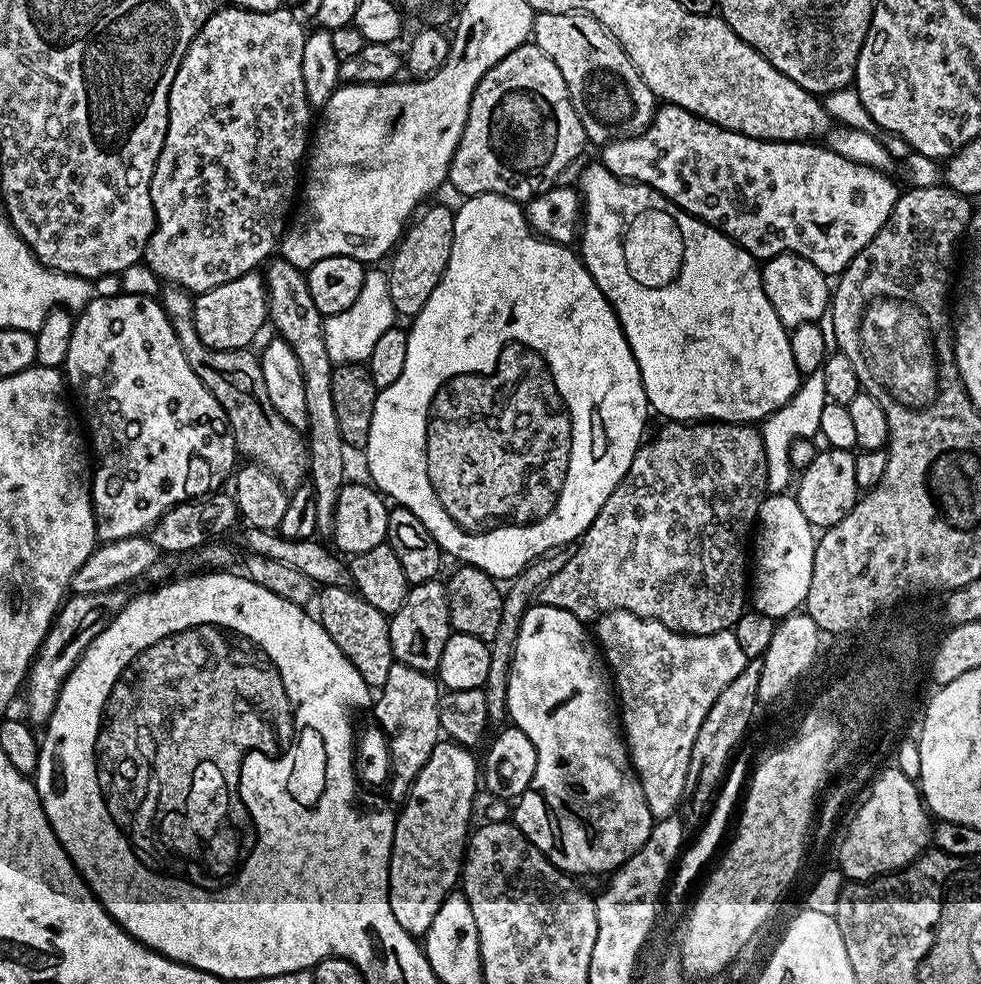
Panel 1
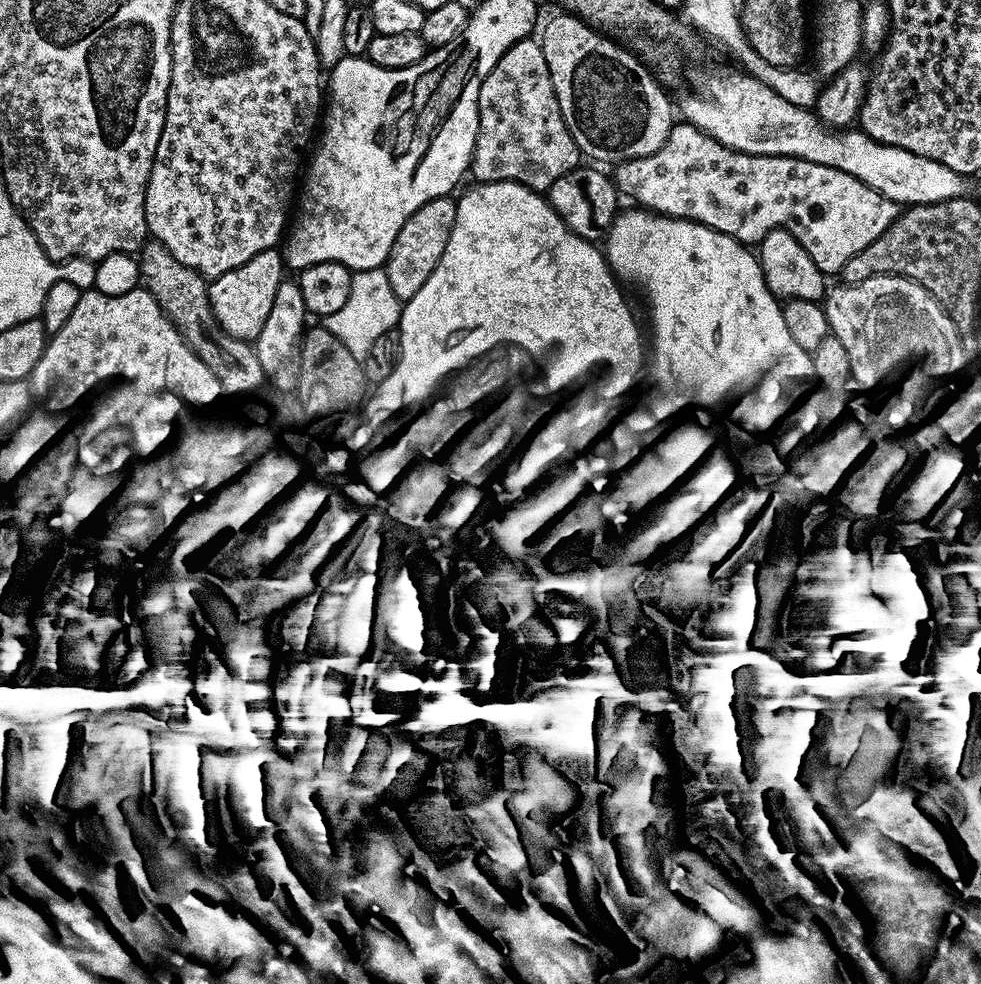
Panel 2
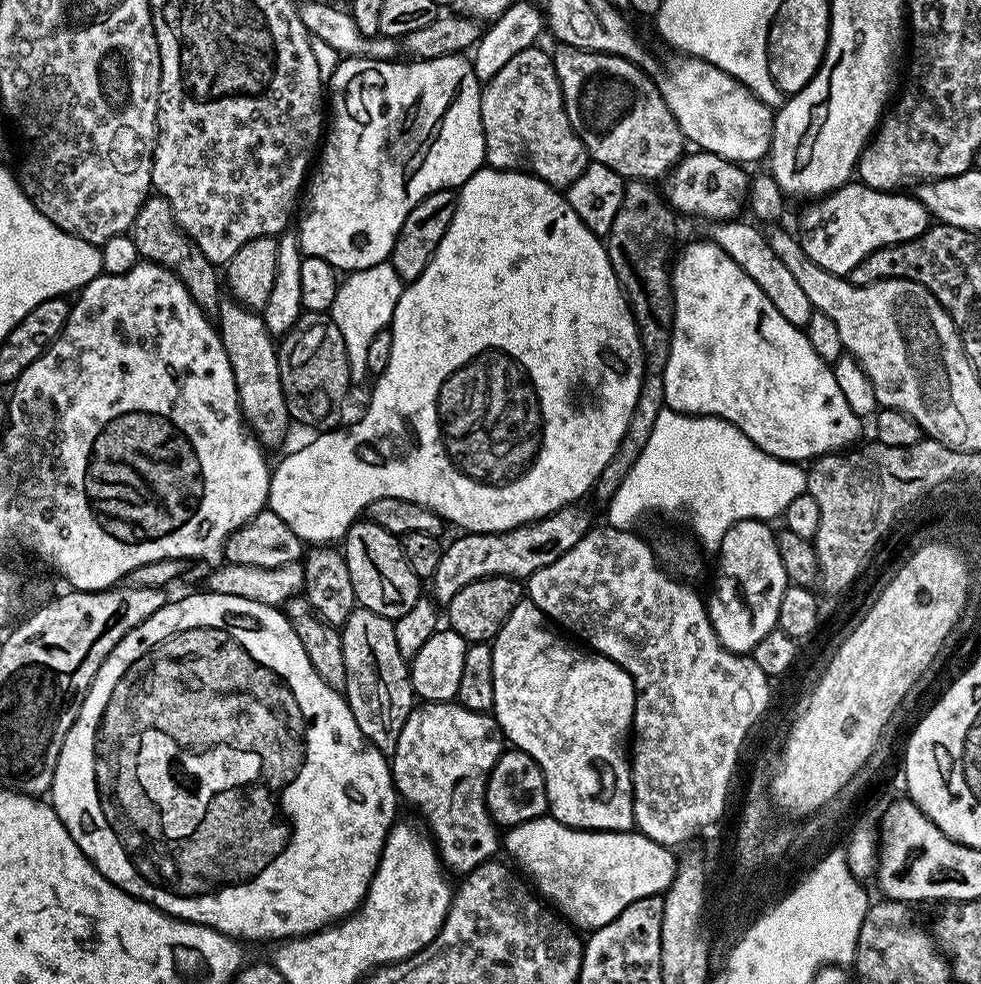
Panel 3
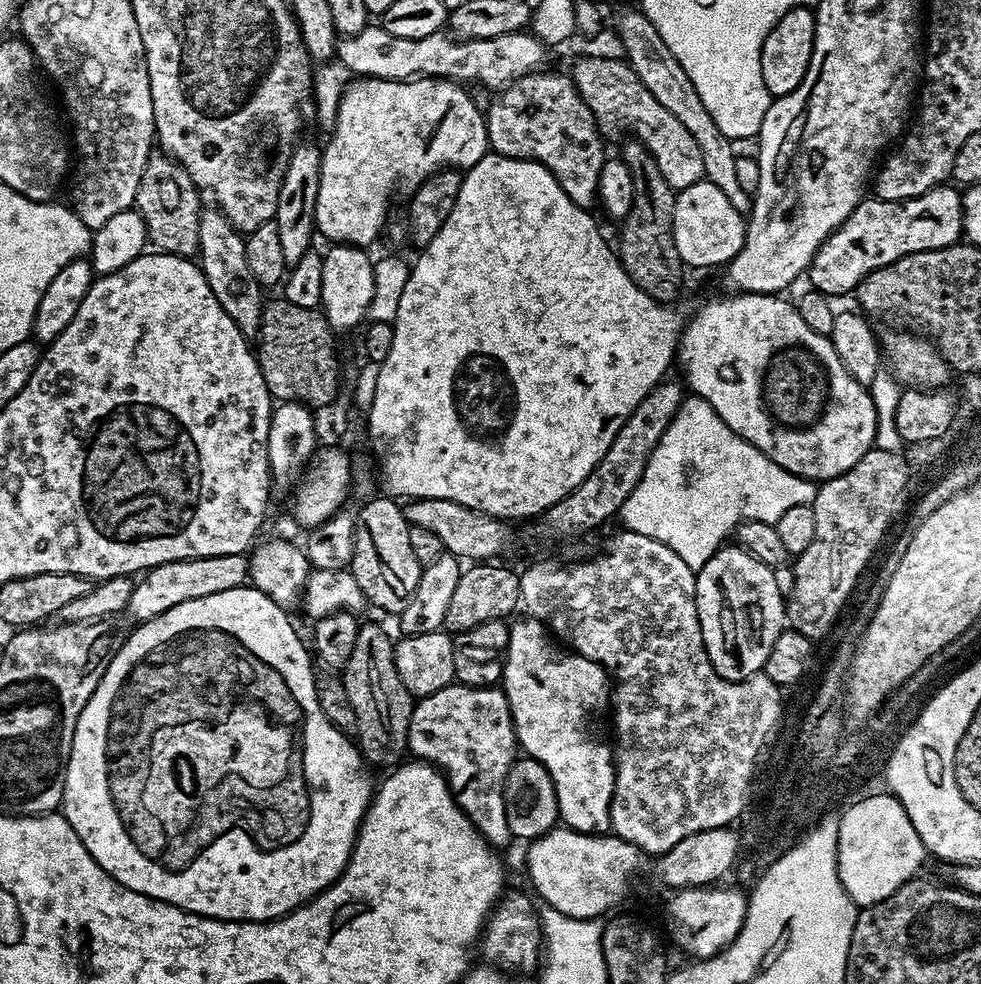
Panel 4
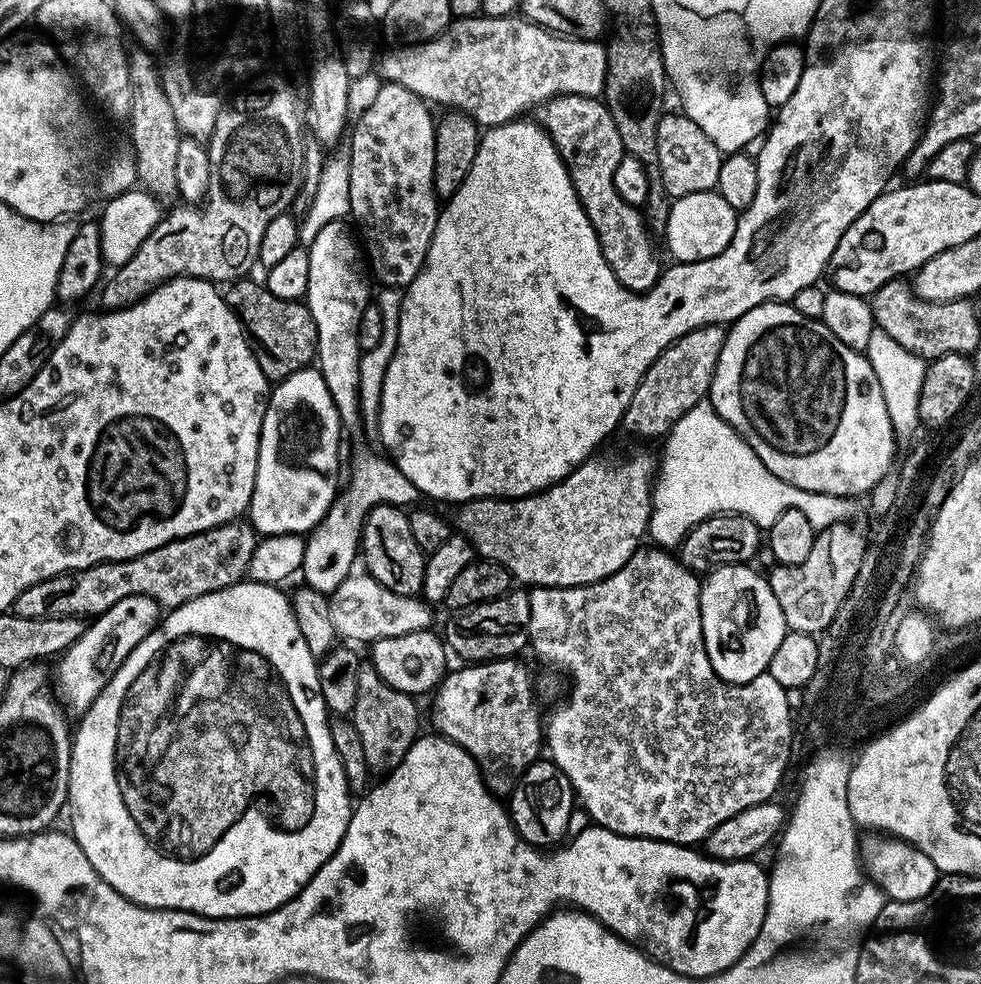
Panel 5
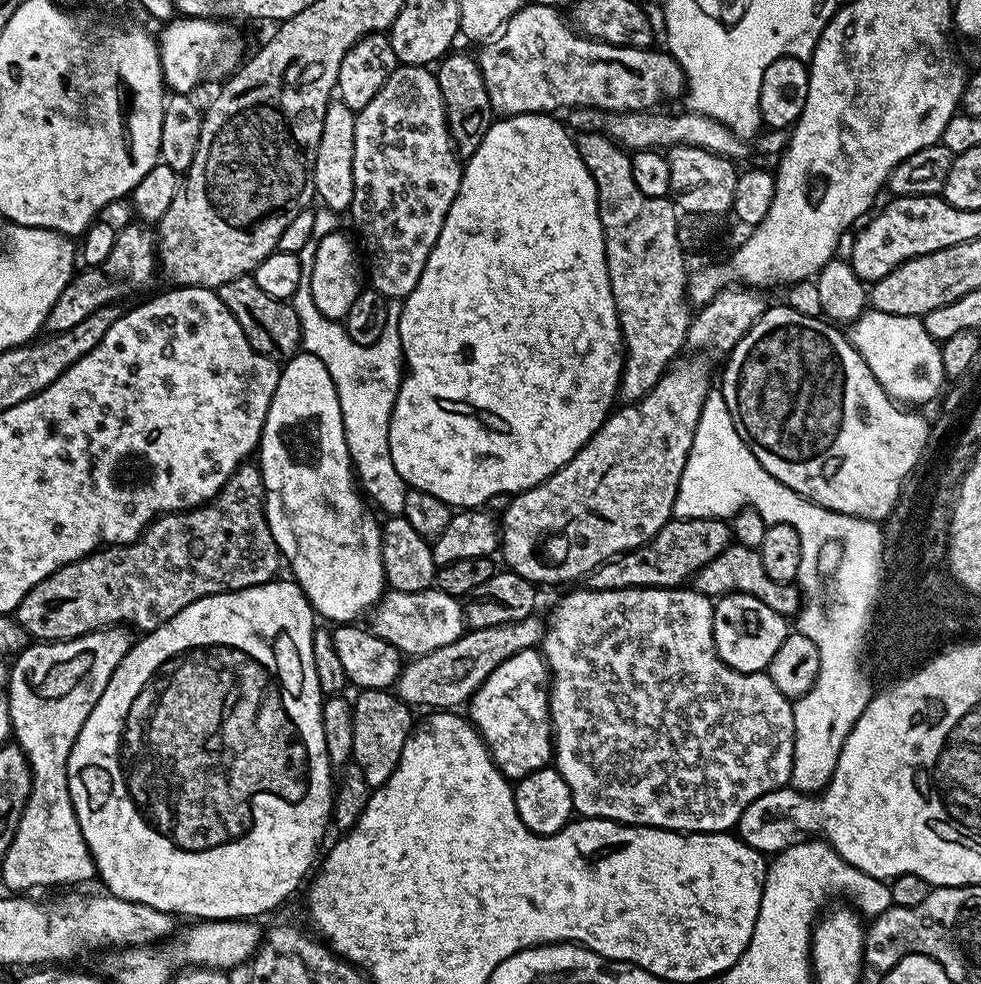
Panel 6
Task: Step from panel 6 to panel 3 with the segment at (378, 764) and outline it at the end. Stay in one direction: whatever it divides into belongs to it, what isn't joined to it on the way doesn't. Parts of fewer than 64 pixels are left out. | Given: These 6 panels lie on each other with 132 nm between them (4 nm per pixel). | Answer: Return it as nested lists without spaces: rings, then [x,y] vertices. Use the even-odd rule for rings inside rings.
[[[358,606],[342,625],[340,637],[342,654],[346,658],[346,686],[342,692],[354,714],[354,722],[358,722],[358,730],[362,730],[364,739],[368,743],[391,758],[398,746],[398,734],[402,734],[406,726],[406,718],[414,707],[410,664],[398,652],[393,621],[387,620],[382,614],[374,614],[374,610],[366,610]]]

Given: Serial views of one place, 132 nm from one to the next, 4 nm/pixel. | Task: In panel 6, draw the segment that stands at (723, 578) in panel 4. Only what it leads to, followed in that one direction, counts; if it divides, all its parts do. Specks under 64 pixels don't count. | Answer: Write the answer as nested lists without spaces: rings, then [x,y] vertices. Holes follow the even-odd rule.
[[[728,593],[713,605],[712,637],[719,657],[732,669],[754,673],[765,671],[787,638],[790,626],[765,600],[742,593]]]

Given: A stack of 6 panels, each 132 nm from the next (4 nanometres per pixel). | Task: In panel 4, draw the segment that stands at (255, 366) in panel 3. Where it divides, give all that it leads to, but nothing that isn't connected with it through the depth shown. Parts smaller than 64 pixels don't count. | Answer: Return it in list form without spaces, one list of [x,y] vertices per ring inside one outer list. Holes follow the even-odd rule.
[[[214,206],[205,207],[199,218],[199,248],[198,263],[203,270],[203,276],[218,299],[222,310],[234,319],[241,333],[249,338],[259,335],[261,316],[264,313],[266,303],[264,290],[254,278],[254,274],[247,265],[245,252],[245,239],[235,227]]]

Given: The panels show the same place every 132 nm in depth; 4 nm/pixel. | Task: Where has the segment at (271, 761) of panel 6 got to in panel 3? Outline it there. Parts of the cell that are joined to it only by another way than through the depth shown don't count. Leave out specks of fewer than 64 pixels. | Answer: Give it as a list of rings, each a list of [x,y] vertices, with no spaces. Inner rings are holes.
[[[201,590],[196,596],[196,624],[192,621],[192,604],[188,600],[176,600],[166,602],[162,610],[150,614],[146,622],[134,626],[114,650],[102,662],[82,706],[78,710],[78,718],[74,726],[70,726],[70,734],[62,742],[62,750],[58,754],[58,762],[54,770],[54,782],[50,793],[52,808],[62,818],[62,826],[74,838],[74,842],[82,850],[82,854],[91,864],[103,874],[107,880],[114,882],[123,892],[128,892],[138,899],[153,904],[155,908],[162,909],[167,916],[175,916],[178,920],[189,920],[191,924],[201,924],[207,928],[218,930],[222,934],[233,937],[241,942],[247,940],[272,940],[271,942],[283,942],[292,939],[293,936],[308,936],[312,932],[321,932],[329,924],[337,923],[346,916],[352,915],[359,909],[360,903],[368,892],[376,867],[380,865],[380,855],[384,852],[384,843],[388,837],[388,831],[393,824],[397,823],[396,804],[398,805],[398,793],[395,784],[392,783],[392,770],[389,757],[368,743],[364,739],[362,730],[358,730],[358,722],[354,722],[354,714],[350,710],[347,699],[337,689],[331,688],[322,678],[318,678],[318,670],[310,666],[310,658],[306,658],[306,650],[302,650],[302,642],[298,634],[290,626],[287,616],[280,608],[271,608],[262,602],[250,602],[250,598],[234,598],[234,594],[226,594],[223,590],[210,592]]]

